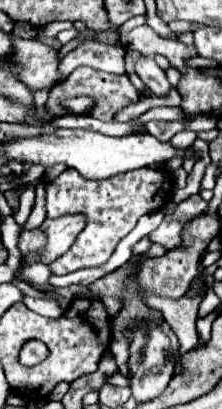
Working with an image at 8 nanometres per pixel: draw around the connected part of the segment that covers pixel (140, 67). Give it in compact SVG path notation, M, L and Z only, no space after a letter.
M144 57L144 59L138 59L136 63L136 73L138 77L146 83L146 87L158 95L158 97L166 97L168 91L172 89L168 79L166 79L166 73L156 65L156 61L152 57Z

